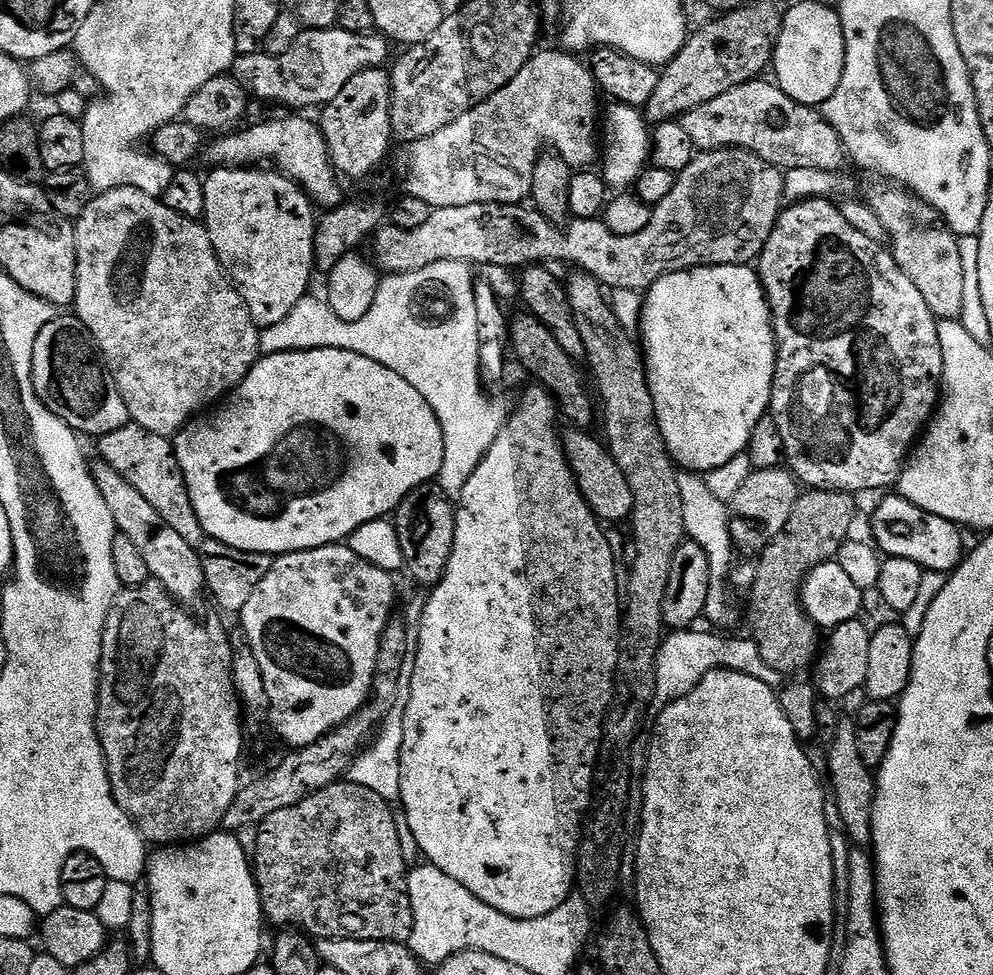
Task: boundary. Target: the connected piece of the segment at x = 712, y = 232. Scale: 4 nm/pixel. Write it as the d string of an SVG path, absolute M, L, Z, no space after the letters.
M716 148L713 152L697 151L692 157L690 166L686 166L686 170L682 170L674 182L674 190L670 190L670 194L666 194L666 198L662 198L662 202L658 202L652 209L652 217L650 218L650 226L646 226L646 230L638 230L638 234L630 234L629 236L619 236L614 234L604 225L603 219L595 220L577 220L571 221L572 225L563 232L560 226L553 221L548 220L541 212L536 211L535 207L519 204L471 204L470 206L446 206L445 208L434 208L430 214L430 218L426 218L425 224L417 226L414 230L402 230L396 228L392 223L385 223L376 229L371 237L372 256L370 260L373 265L381 273L384 274L402 274L403 272L413 272L414 270L422 270L426 266L434 266L434 262L462 262L469 266L477 266L476 264L485 264L488 268L516 268L523 269L525 266L544 266L548 260L569 260L572 264L577 264L581 273L594 276L600 281L605 289L630 290L631 292L643 293L652 287L654 282L658 282L658 278L662 278L666 272L684 272L687 268L713 268L714 266L730 266L731 264L751 265L753 262L759 261L760 252L766 246L766 242L770 238L770 234L776 225L776 219L780 217L784 199L784 172L774 165L766 163L762 158L758 158L758 154L747 152L741 148Z

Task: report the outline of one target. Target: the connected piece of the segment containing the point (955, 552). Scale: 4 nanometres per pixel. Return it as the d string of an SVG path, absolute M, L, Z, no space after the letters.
M899 494L886 497L872 516L871 539L885 557L910 558L910 562L918 562L918 566L930 572L951 574L960 567L966 555L960 532L961 529L946 518L938 518L938 514L914 506Z

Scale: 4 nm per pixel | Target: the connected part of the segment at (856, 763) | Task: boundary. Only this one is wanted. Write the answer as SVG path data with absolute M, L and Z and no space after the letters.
M852 718L841 719L840 725L834 730L834 738L828 748L828 780L832 783L830 796L836 799L834 812L840 815L840 824L848 831L848 836L856 844L871 845L872 842L872 811L876 797L876 778L873 769L862 762L862 753L858 750L858 734L856 721Z

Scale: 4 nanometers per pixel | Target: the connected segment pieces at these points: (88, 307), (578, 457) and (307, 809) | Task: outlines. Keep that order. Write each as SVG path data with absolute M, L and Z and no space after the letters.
M130 186L115 188L109 192L93 195L92 201L82 210L82 214L75 220L76 229L76 298L74 314L84 324L84 328L91 336L107 369L114 378L118 390L122 394L122 402L126 402L131 423L140 428L150 430L150 434L158 434L169 438L188 423L189 420L211 409L217 402L233 392L237 386L250 374L262 353L260 350L261 329L257 328L250 318L250 310L244 304L240 291L229 280L227 272L220 264L220 259L212 248L210 234L205 230L200 220L191 220L178 210L170 210L163 199L151 196L142 190L134 190Z
M568 430L563 433L562 447L564 457L568 460L570 470L576 479L576 485L596 519L605 525L616 524L619 520L627 521L632 515L634 494L630 490L630 482L626 482L626 474L618 470L618 462L614 462L612 453L603 443L600 444L588 430Z
M347 782L326 786L306 798L302 798L294 806L286 806L286 810L274 810L274 814L270 814L270 818L266 818L266 822L259 824L258 831L255 833L257 836L256 852L254 848L254 871L265 921L269 925L295 926L297 929L307 932L317 941L385 940L386 942L407 944L410 934L414 930L414 914L408 893L410 865L402 858L402 846L398 842L398 826L394 826L395 817L396 812L391 803L380 798L378 794L374 794L373 790L366 789L365 786Z

